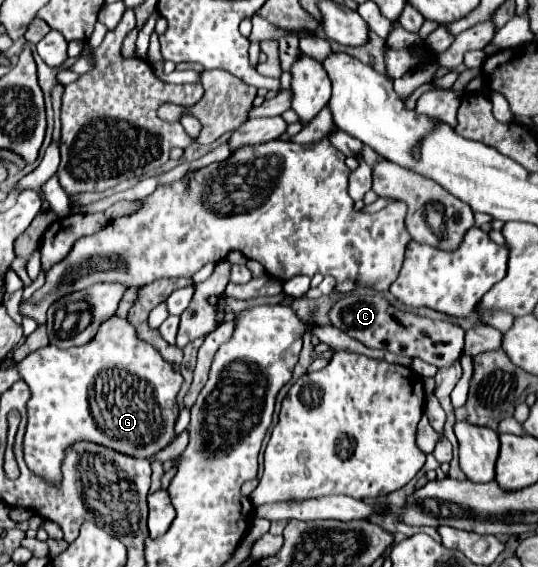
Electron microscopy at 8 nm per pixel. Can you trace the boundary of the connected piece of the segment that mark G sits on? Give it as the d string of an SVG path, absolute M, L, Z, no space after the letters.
M116 315L110 317L102 323L96 337L82 347L58 349L54 345L48 345L46 349L38 349L24 361L20 361L18 369L32 391L32 397L28 401L24 459L26 465L48 483L60 481L64 449L68 449L72 441L94 441L98 445L130 453L132 457L152 457L176 439L176 393L182 385L182 375L174 371L172 365L166 363L150 343L142 341L136 335L136 329L128 323L128 319Z

